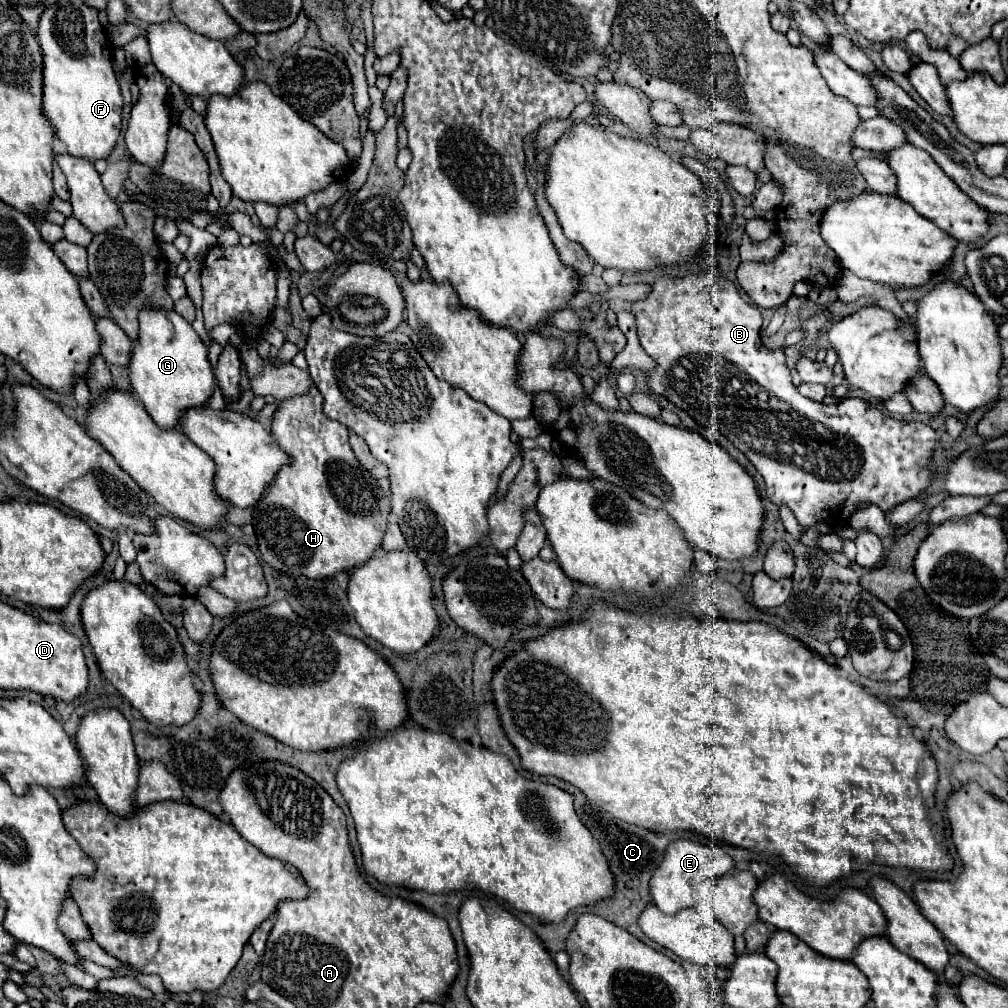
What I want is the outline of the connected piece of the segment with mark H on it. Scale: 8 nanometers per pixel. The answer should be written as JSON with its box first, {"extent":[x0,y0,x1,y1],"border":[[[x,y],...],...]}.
{"extent":[254,388,390,580],"border":[[[316,388],[304,396],[280,402],[272,422],[272,434],[276,436],[276,442],[280,442],[280,448],[292,458],[292,464],[278,472],[274,484],[270,484],[266,494],[254,506],[254,530],[262,560],[290,578],[306,576],[312,580],[326,580],[334,578],[336,572],[354,570],[368,562],[382,546],[388,526],[390,500],[384,496],[376,478],[372,478],[372,474],[354,456],[348,444],[348,428],[328,418],[322,404],[324,398]]]}

